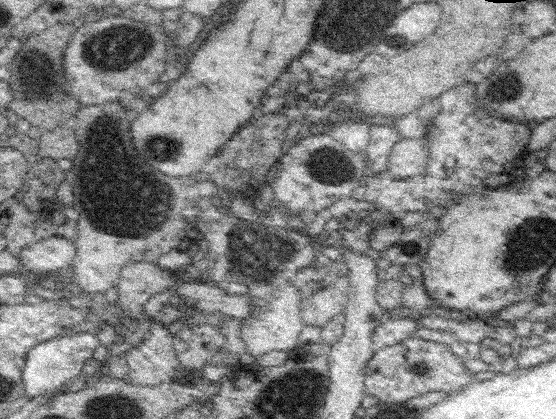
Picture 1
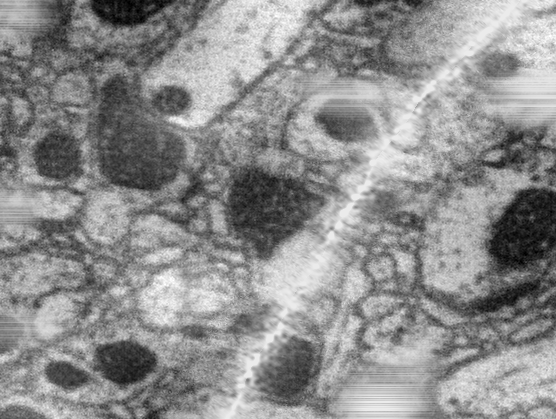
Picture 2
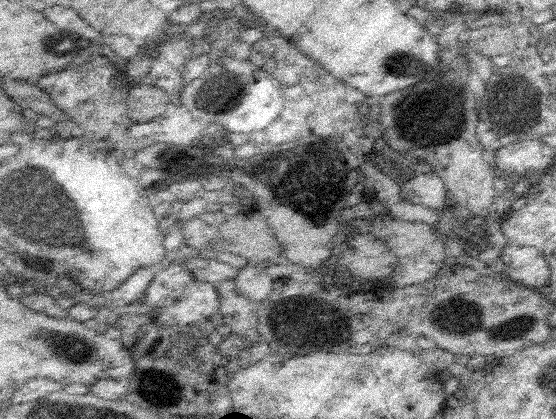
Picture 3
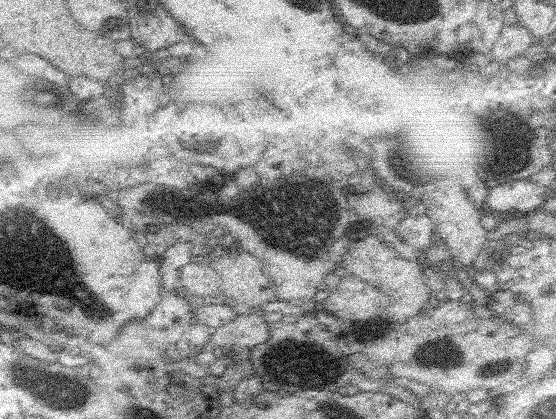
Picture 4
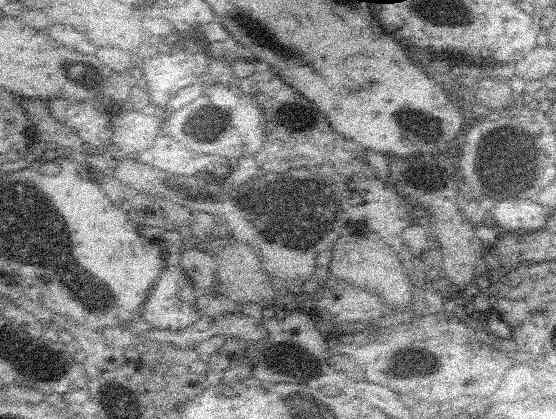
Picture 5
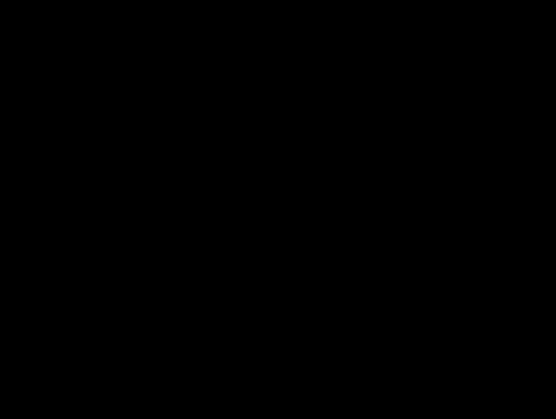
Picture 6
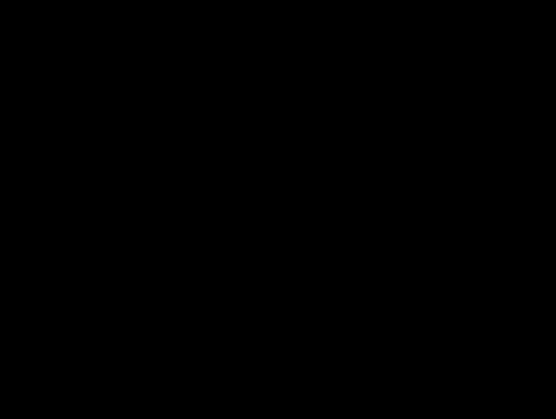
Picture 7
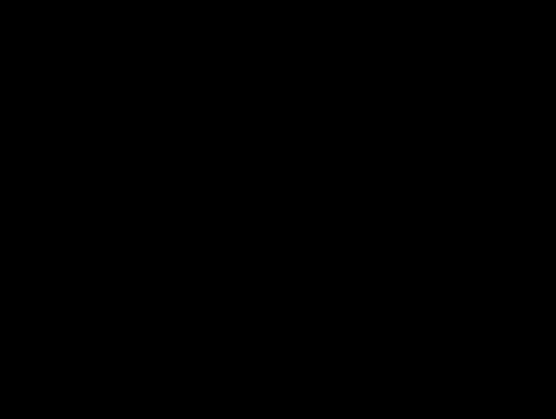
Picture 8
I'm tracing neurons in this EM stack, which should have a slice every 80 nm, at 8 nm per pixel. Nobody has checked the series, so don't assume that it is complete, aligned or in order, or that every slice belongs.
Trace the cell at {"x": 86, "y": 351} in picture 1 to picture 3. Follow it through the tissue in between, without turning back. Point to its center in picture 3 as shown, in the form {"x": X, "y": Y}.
{"x": 526, "y": 266}

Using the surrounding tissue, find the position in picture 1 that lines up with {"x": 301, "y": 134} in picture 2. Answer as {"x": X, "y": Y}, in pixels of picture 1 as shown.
{"x": 288, "y": 180}

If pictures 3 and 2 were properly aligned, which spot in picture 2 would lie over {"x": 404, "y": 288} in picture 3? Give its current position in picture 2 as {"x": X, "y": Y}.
{"x": 181, "y": 326}

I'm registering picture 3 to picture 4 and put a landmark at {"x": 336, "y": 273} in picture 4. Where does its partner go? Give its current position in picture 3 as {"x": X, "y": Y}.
{"x": 347, "y": 231}

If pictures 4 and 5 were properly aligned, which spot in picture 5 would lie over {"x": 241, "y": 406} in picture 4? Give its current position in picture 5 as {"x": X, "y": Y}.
{"x": 221, "y": 397}

